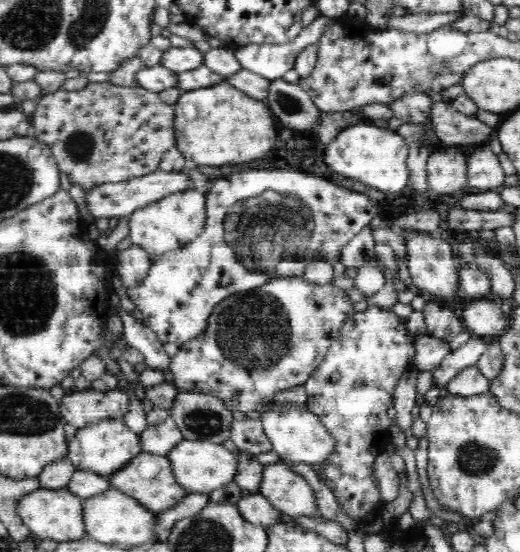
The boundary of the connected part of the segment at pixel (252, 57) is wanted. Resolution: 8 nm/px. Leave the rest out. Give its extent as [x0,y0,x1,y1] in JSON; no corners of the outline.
[234,16,327,79]

